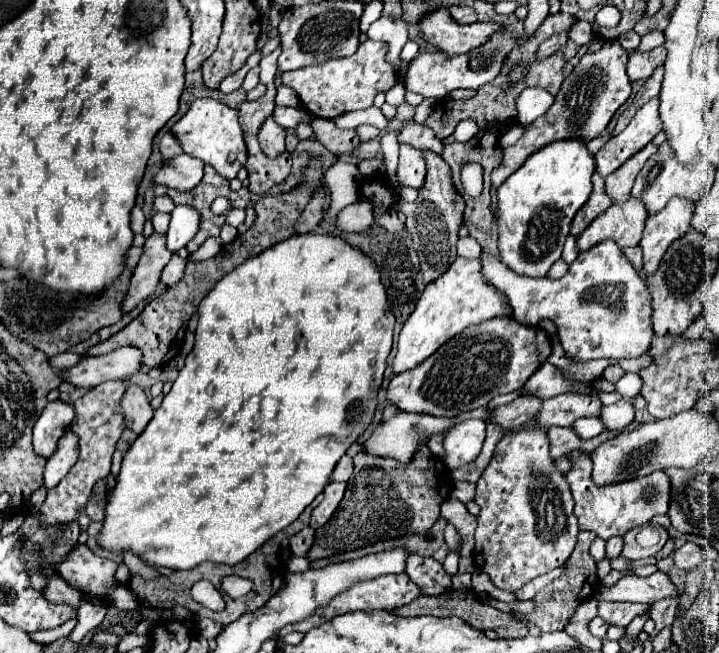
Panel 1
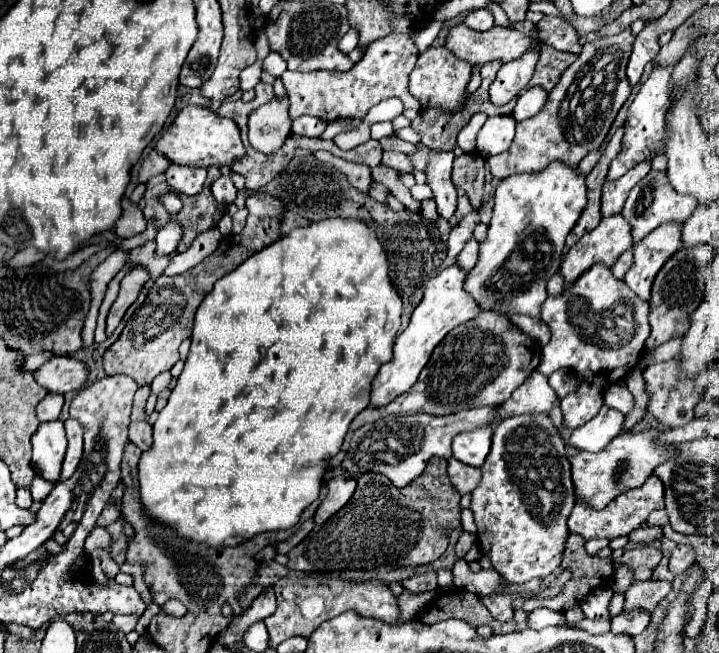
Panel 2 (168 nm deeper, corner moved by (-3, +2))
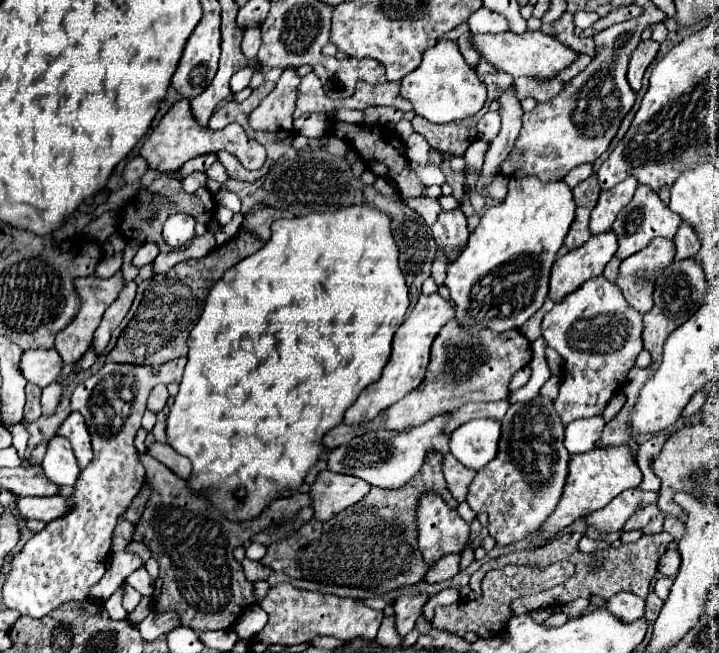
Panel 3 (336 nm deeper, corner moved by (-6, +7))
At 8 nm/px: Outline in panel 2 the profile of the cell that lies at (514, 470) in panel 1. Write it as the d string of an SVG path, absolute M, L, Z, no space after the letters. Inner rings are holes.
M521 414L499 422L493 434L489 458L481 466L481 474L481 484L471 492L469 506L479 528L477 544L481 552L491 558L493 568L511 584L523 584L533 578L549 576L561 562L563 544L569 536L567 518L575 506L567 448L549 414Z

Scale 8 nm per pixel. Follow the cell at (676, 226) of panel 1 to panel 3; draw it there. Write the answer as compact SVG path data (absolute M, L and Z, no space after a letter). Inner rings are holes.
M656 237L646 245L646 249L622 261L616 285L622 289L628 303L640 313L652 309L656 277L674 261L674 255L674 241Z

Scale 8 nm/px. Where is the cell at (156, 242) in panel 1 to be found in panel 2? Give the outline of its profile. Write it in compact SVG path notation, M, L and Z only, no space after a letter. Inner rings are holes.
M143 268L129 272L129 274L121 280L119 296L117 296L117 300L113 302L113 306L111 306L111 310L109 310L109 316L107 316L107 330L105 330L107 336L113 334L113 330L117 328L117 324L121 322L123 314L125 314L127 308L137 300L139 292L141 292L141 288L143 288L143 284L145 284L147 280L149 280L149 274L147 274Z

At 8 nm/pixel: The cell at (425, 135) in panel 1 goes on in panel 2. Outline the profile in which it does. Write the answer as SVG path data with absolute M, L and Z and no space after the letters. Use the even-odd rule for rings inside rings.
M431 152L427 164L427 184L431 186L437 202L437 212L441 218L449 220L457 210L457 192L451 182L451 166L453 166L453 152Z

